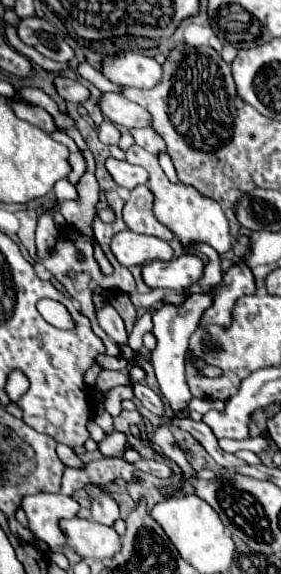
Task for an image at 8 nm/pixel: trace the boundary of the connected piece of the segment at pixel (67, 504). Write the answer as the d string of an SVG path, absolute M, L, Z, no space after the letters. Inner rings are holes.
M37 493L23 499L23 511L29 519L29 529L35 537L43 539L53 551L61 551L65 535L59 529L59 519L71 519L79 511L79 503L63 493Z

